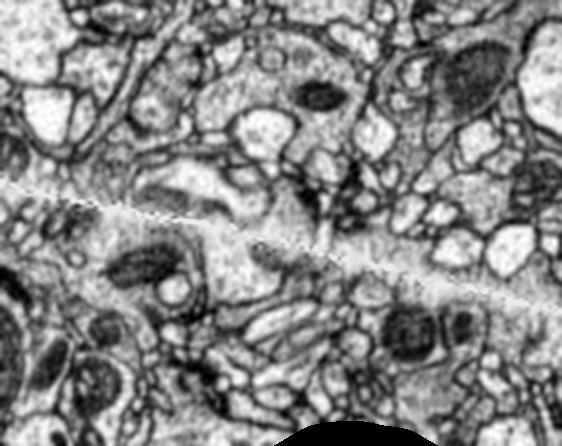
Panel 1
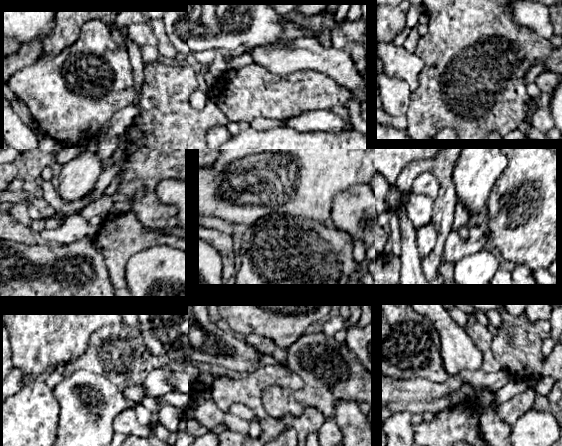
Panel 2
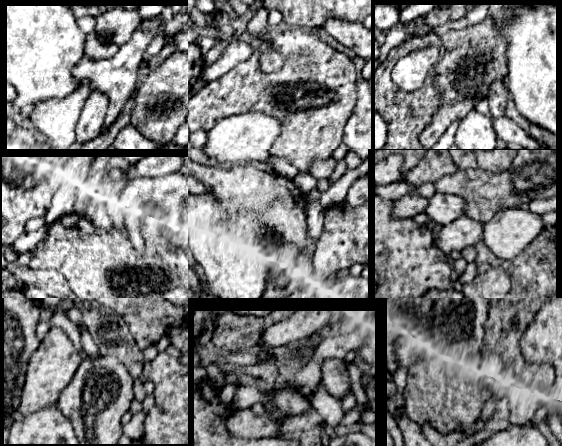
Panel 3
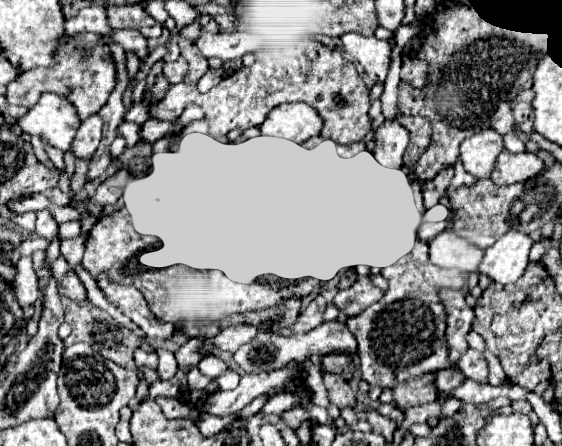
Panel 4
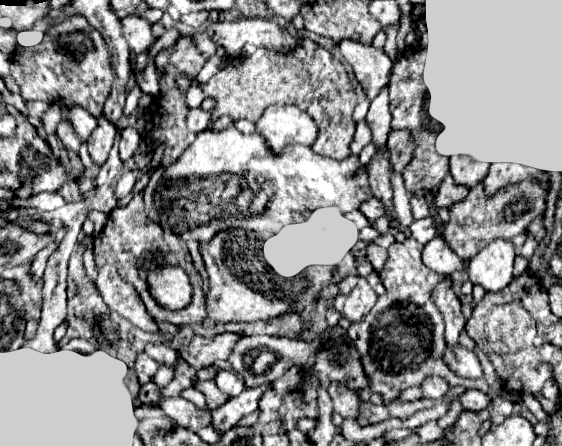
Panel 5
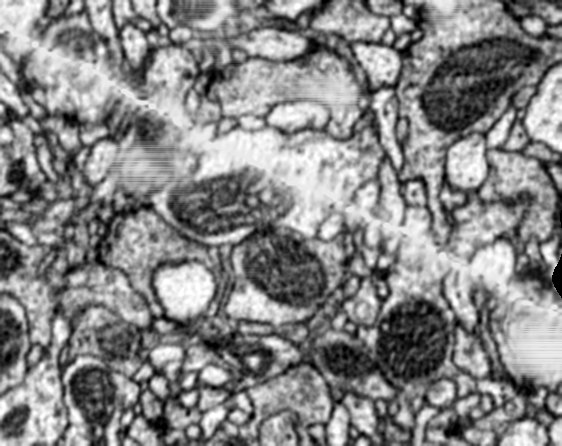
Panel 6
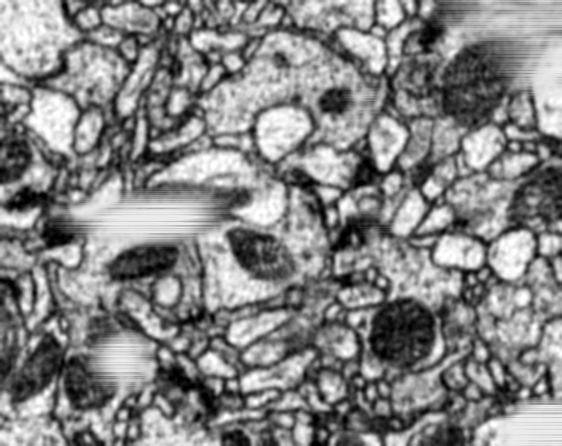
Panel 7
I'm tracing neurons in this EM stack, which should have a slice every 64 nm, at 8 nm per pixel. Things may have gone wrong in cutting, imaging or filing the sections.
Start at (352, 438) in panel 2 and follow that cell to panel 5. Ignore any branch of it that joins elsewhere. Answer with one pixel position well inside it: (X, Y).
(347, 403)

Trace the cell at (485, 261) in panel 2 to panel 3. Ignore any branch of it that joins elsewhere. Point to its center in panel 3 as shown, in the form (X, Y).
(511, 230)

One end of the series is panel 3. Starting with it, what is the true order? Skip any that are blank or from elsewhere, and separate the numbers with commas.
3, 1, 7, 4, 5, 6, 2

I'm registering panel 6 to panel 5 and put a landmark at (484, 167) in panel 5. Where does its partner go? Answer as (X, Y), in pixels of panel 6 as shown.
(480, 163)

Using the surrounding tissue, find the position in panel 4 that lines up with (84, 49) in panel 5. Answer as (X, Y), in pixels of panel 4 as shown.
(89, 60)

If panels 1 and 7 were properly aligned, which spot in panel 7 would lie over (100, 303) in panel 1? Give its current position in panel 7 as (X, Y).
(93, 301)

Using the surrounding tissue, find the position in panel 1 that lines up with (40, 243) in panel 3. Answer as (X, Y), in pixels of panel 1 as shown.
(33, 235)

